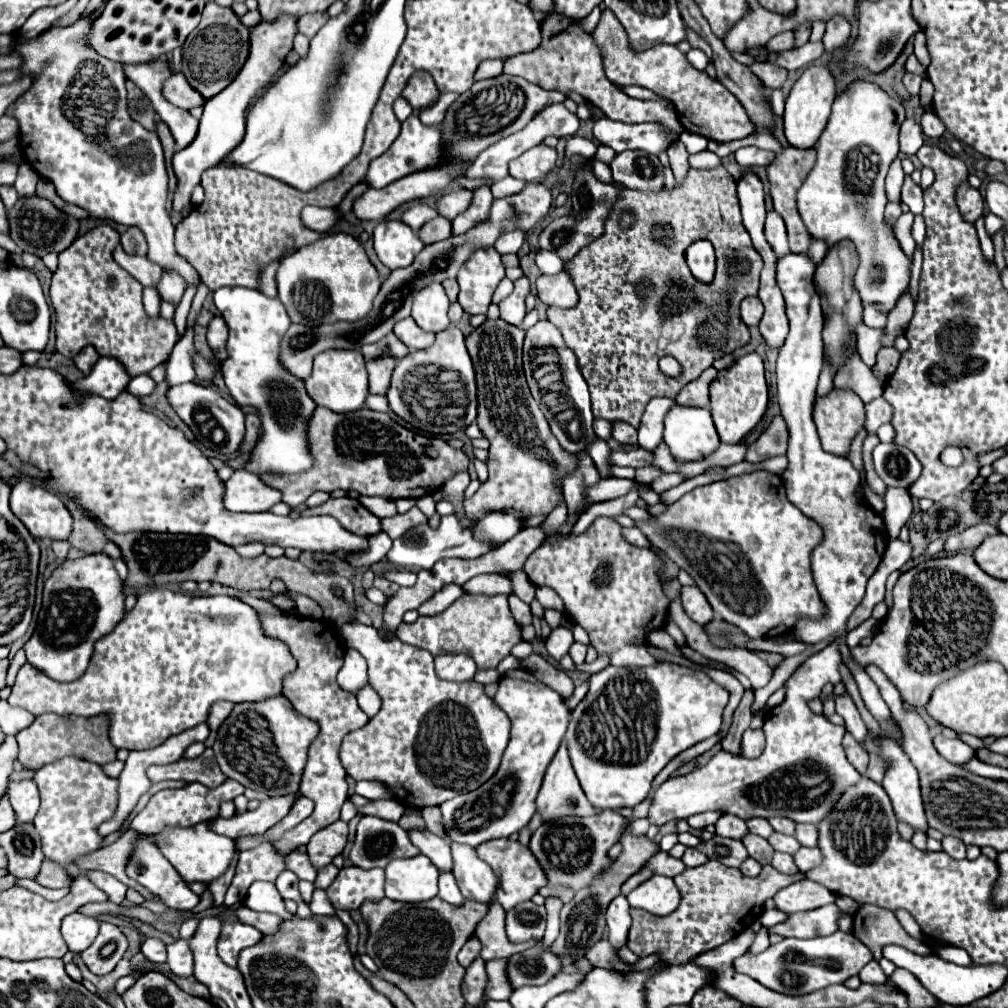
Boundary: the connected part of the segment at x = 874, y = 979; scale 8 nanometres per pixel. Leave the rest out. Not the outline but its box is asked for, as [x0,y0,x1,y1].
[859,960,887,984]

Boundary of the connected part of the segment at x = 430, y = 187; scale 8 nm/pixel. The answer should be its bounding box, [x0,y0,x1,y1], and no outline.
[353,74,565,220]

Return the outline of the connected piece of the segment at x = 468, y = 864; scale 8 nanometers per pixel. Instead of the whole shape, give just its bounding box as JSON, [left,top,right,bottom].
[451,842,497,904]

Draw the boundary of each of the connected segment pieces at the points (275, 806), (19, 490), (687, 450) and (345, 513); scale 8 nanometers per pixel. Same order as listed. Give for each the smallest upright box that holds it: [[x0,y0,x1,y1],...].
[[207,796,297,838],[11,482,73,540],[663,404,721,464],[301,498,381,536]]

